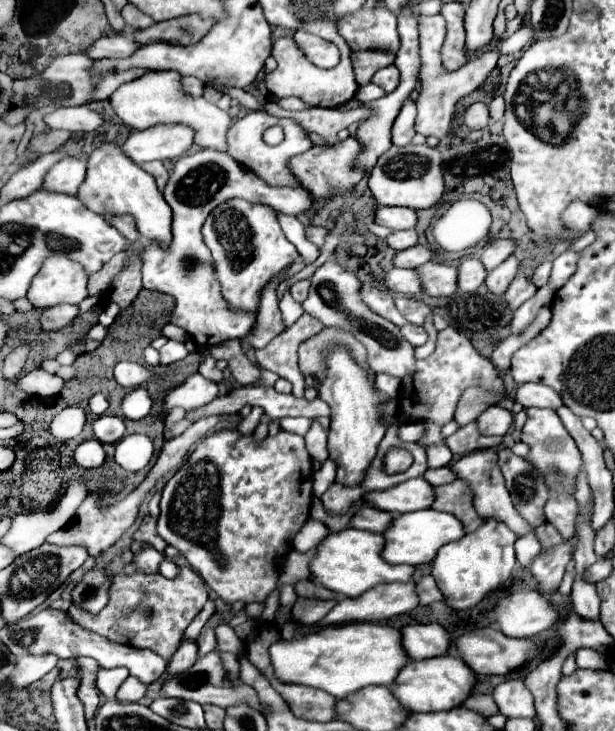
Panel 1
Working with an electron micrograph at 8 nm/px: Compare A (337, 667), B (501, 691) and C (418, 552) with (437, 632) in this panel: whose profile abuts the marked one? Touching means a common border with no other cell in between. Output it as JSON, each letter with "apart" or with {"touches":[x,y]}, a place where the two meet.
{"A":{"touches":[401,644]},"B":"apart","C":"apart"}

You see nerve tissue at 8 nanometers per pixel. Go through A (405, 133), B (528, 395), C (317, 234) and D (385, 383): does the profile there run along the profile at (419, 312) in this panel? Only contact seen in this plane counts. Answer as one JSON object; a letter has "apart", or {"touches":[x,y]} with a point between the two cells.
{"A":"apart","B":"apart","C":"apart","D":"apart"}

